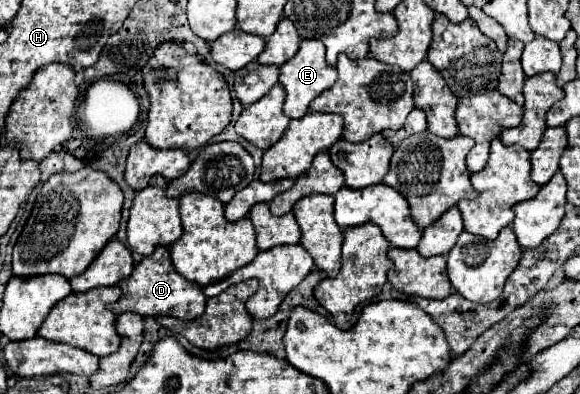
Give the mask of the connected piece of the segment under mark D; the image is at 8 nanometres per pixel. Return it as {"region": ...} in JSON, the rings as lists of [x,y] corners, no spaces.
{"region":[[[156,247],[156,251],[148,257],[144,257],[134,267],[132,275],[118,285],[122,289],[122,297],[116,303],[108,305],[108,309],[114,315],[124,313],[124,311],[132,311],[132,313],[138,313],[142,317],[170,315],[170,317],[178,317],[178,319],[184,319],[184,321],[192,321],[192,319],[198,319],[204,313],[206,297],[202,293],[202,287],[198,287],[196,283],[190,283],[188,279],[184,279],[172,267],[170,251],[166,247]]]}

